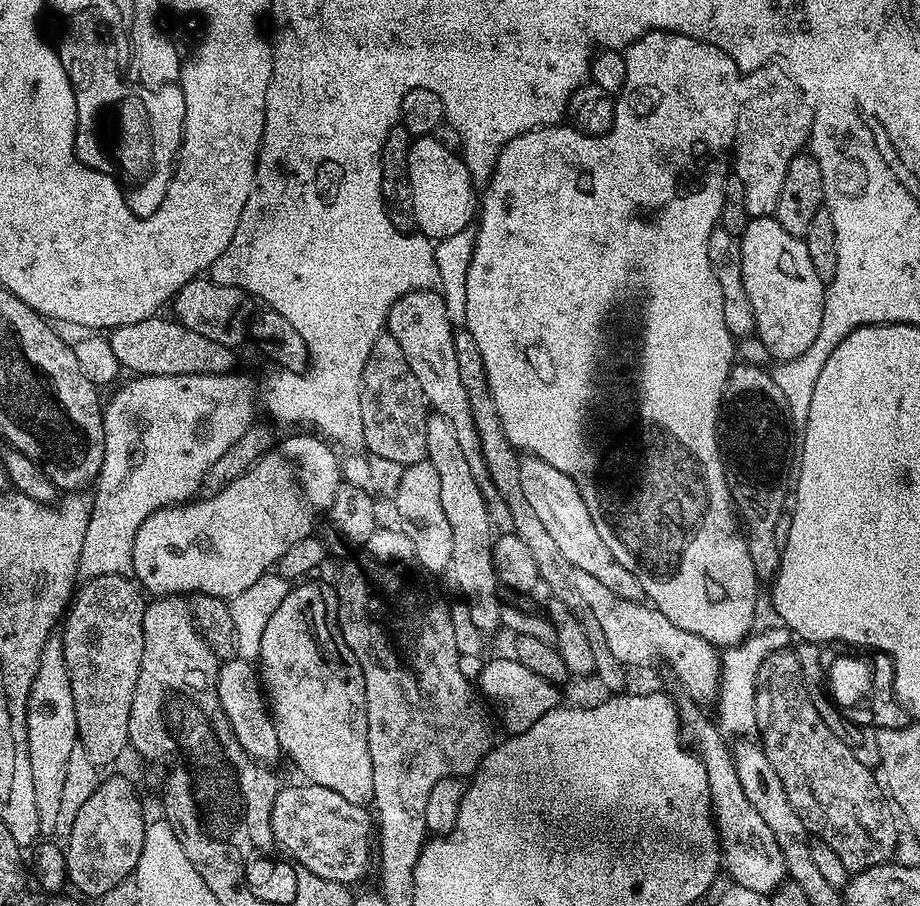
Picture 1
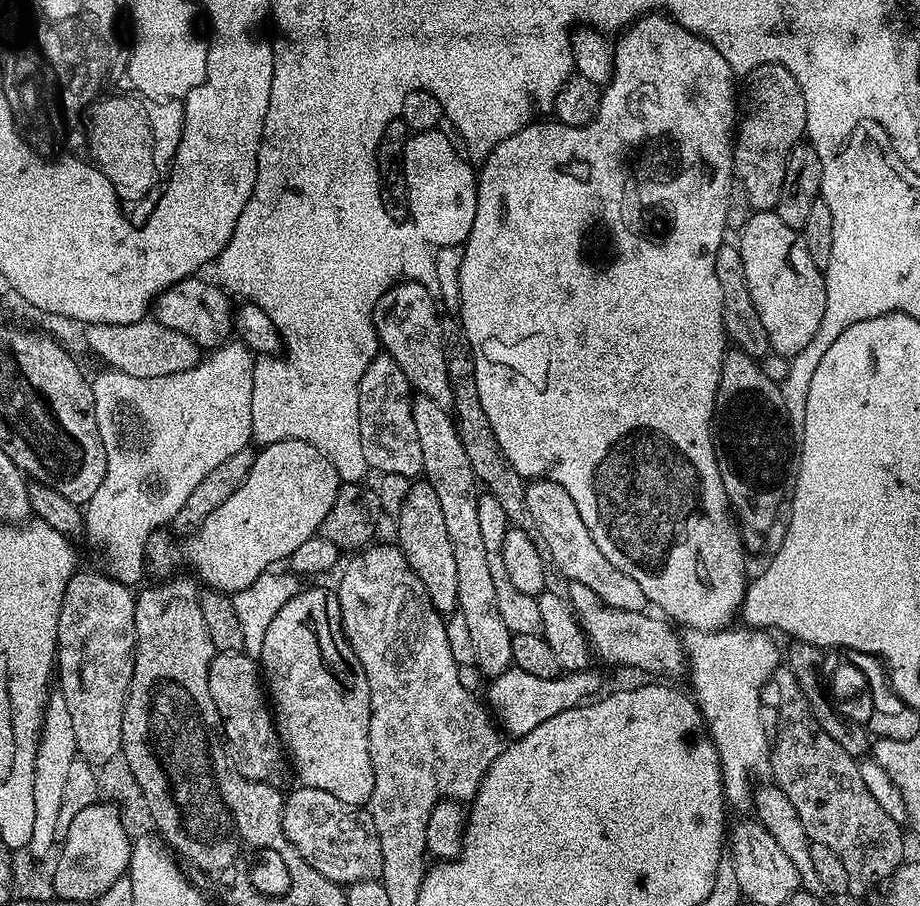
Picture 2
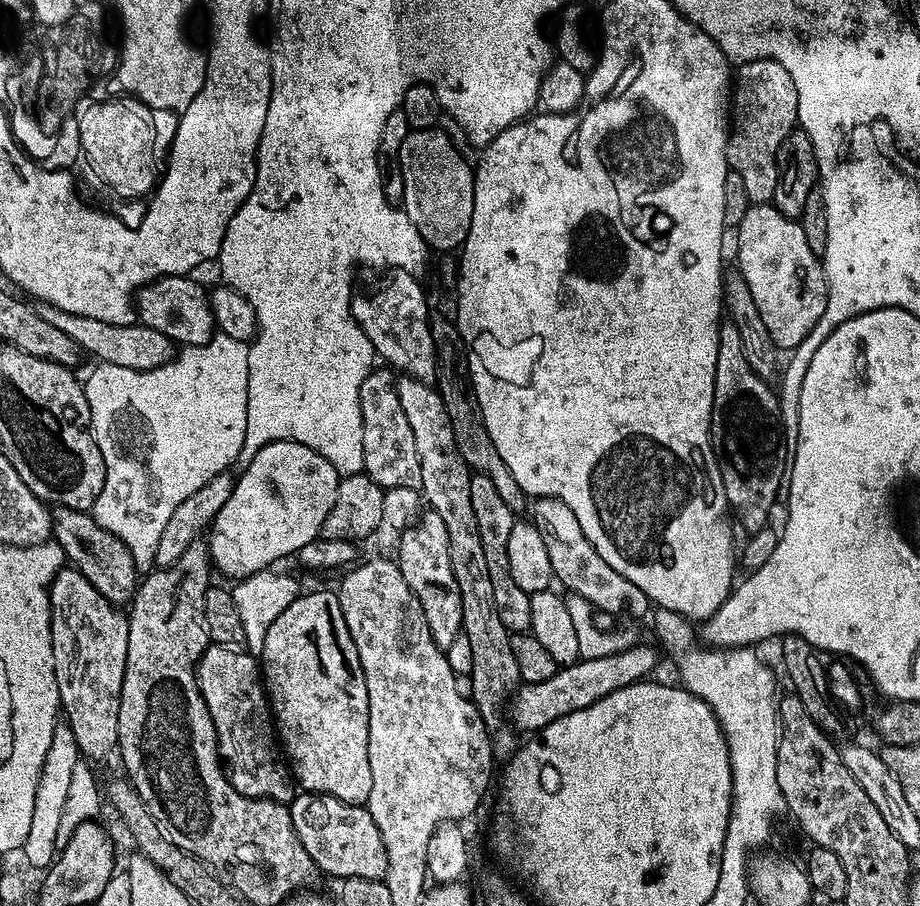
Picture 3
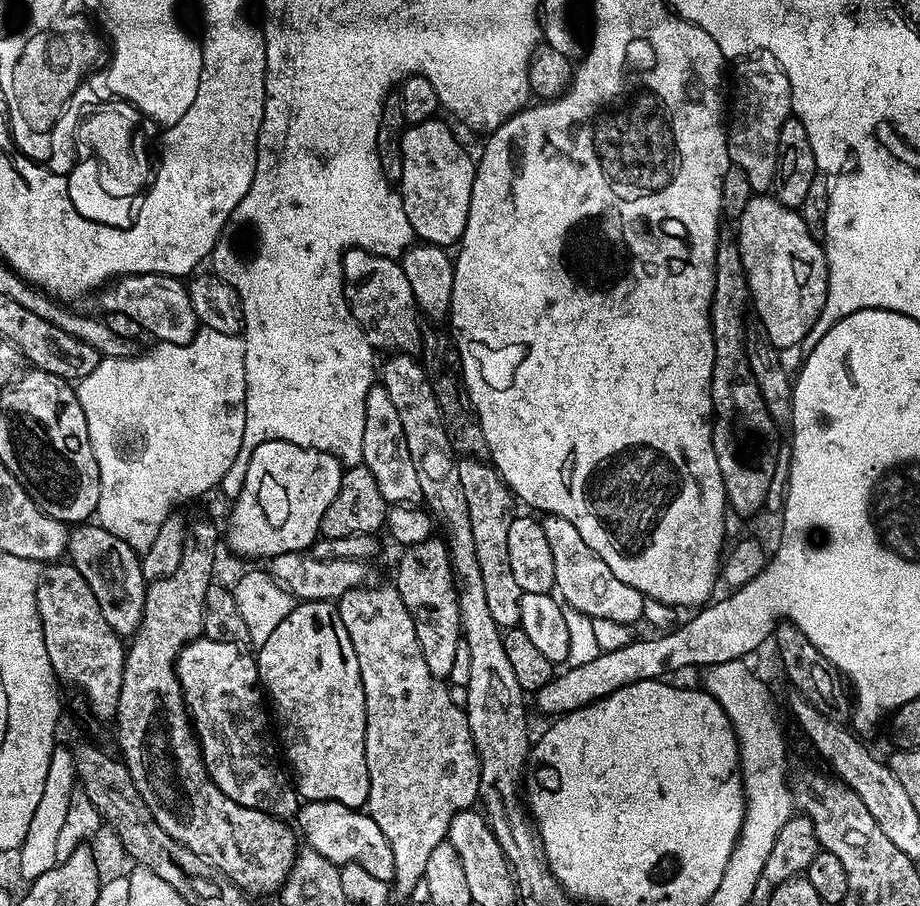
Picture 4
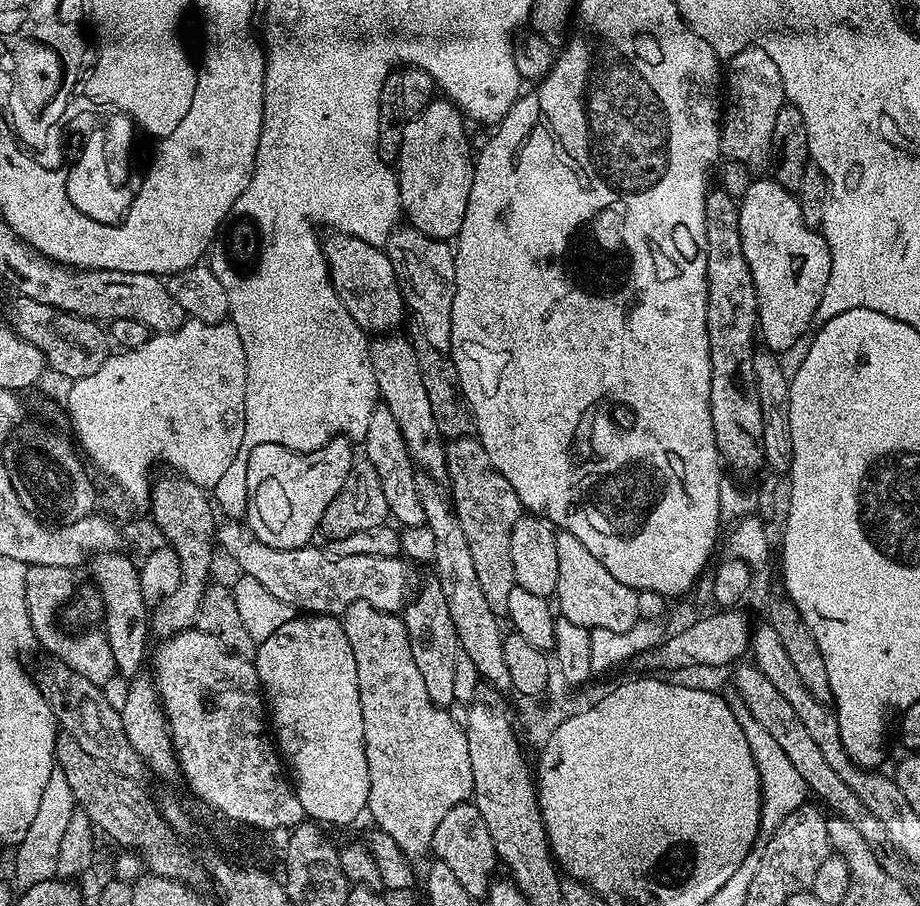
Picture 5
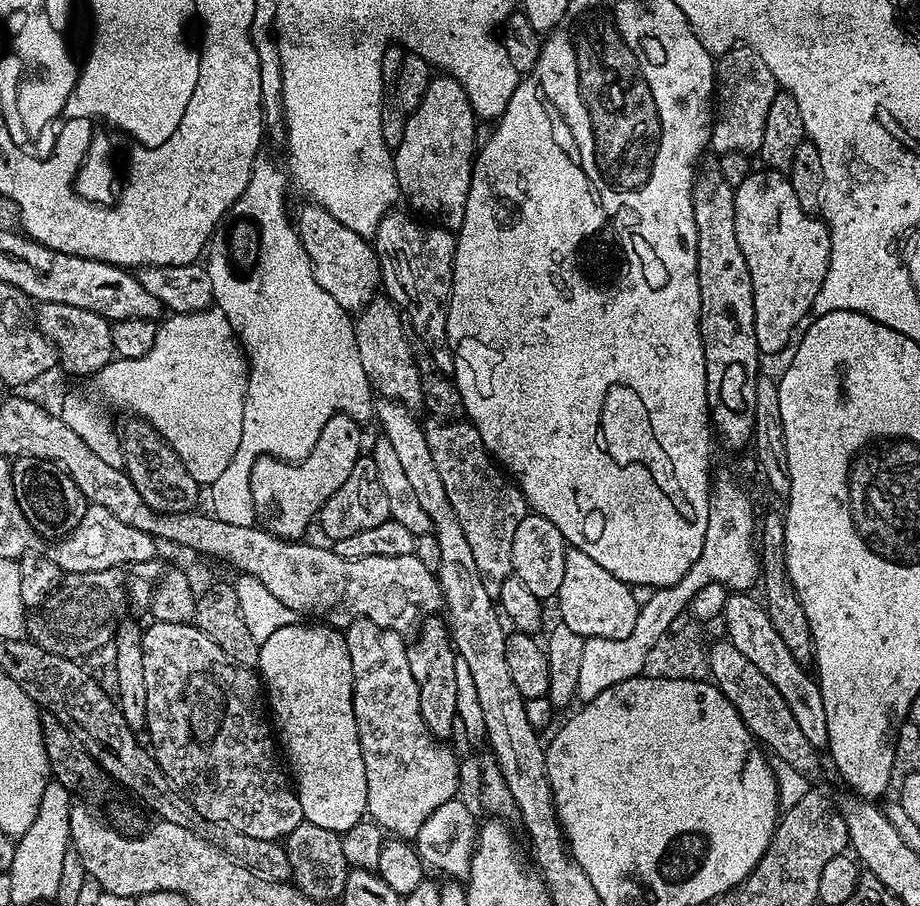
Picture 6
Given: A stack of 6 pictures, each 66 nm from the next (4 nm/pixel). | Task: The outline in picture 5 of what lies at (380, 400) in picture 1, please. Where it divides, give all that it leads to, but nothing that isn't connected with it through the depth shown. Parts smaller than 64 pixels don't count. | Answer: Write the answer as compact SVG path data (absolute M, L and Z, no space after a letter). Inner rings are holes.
M382 402L377 403L374 414L370 414L370 426L366 426L366 438L362 442L362 448L370 466L378 470L382 494L386 494L389 517L393 521L396 519L395 523L400 526L425 523L422 498L416 485L417 469L402 438L402 430L398 430L398 418L394 418L394 414L390 414L390 410Z

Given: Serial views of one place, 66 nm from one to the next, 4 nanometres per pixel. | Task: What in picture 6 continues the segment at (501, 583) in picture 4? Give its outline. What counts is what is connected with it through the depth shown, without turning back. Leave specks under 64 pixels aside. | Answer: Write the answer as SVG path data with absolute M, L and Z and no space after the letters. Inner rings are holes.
M452 418L447 422L432 423L436 424L425 423L423 429L426 442L430 446L430 454L434 458L434 466L438 466L438 478L442 478L446 486L446 498L450 498L450 506L454 508L454 514L462 526L462 534L466 534L466 542L470 542L470 551L474 554L478 574L482 574L482 586L486 586L488 593L496 598L502 590L502 584L513 575L514 530L518 530L518 522L522 522L522 518L529 515L528 501L496 463L492 453L482 442L478 430L467 419Z

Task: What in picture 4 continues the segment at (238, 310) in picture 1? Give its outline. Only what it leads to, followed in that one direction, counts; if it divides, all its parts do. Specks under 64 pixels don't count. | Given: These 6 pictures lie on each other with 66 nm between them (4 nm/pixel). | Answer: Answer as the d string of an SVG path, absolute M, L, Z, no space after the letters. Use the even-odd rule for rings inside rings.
M134 274L121 276L95 293L97 313L117 312L138 322L141 333L153 336L161 344L185 344L196 336L198 321L194 306L190 306L187 283L179 276L166 274Z

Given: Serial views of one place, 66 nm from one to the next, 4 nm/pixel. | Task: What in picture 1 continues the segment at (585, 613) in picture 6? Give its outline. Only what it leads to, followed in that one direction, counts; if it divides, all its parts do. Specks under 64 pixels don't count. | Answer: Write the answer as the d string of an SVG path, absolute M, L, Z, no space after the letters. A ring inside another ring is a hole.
M525 455L520 461L522 489L531 508L539 515L539 520L546 526L546 531L554 538L562 556L581 572L598 578L606 590L627 600L643 601L642 582L626 570L626 566L616 563L616 559L606 550L606 546L594 526L594 518L590 518L590 510L586 510L586 502L578 490L578 486L562 470L554 470L550 462L542 462L536 456Z

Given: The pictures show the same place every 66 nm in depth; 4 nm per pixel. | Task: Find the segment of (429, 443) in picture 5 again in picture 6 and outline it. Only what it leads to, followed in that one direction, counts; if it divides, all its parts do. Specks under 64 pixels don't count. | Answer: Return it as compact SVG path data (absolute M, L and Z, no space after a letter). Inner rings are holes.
M373 298L360 309L354 323L358 358L362 362L362 370L366 370L366 378L372 383L373 389L385 400L397 400L407 408L419 409L423 405L420 377L422 368L420 364L416 365L416 356L412 353L413 341L406 331L400 309L387 298Z

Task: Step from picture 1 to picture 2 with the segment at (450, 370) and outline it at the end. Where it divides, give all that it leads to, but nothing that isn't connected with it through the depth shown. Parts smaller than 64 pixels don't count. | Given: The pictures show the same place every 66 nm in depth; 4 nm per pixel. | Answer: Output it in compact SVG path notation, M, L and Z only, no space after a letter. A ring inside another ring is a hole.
M413 280L397 282L385 292L376 309L372 311L372 321L376 327L376 338L379 347L387 355L402 366L402 374L406 374L409 384L421 396L428 396L442 407L451 409L452 390L447 374L447 358L445 356L443 338L440 333L441 313L436 313L438 300Z

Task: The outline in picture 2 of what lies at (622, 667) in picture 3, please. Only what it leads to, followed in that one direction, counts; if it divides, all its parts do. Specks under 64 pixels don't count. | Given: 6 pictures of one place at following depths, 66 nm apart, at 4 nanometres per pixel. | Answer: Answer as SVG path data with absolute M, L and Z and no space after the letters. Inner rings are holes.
M513 666L491 677L489 684L492 685L488 688L486 704L494 715L495 723L505 733L508 731L509 737L519 738L530 734L534 726L542 726L542 722L562 714L562 710L578 708L591 701L601 691L600 676L592 671L564 672L554 678L534 678L534 674L526 674L526 670Z

